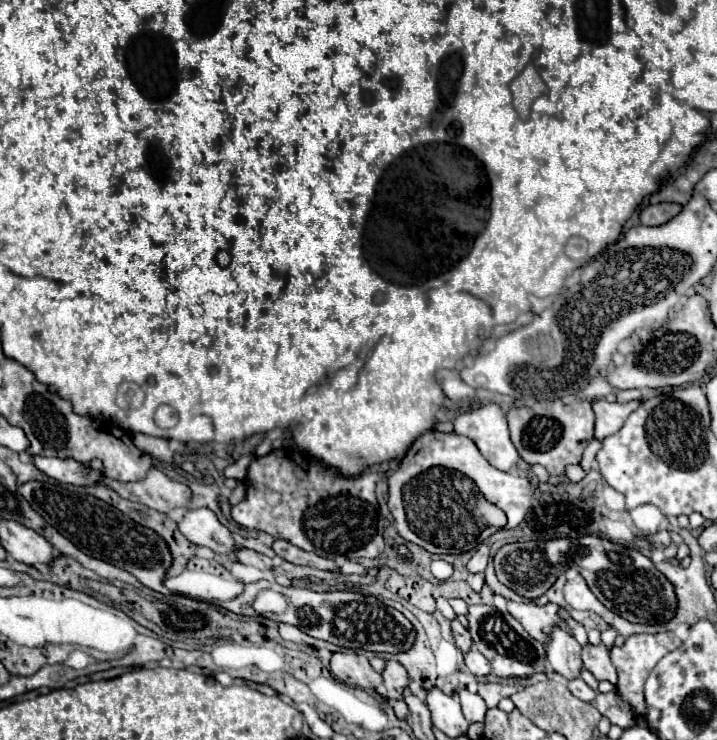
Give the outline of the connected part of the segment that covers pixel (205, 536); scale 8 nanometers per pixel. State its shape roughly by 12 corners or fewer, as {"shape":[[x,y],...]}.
{"shape":[[192,509],[180,533],[218,555],[236,553],[232,533],[210,509]]}

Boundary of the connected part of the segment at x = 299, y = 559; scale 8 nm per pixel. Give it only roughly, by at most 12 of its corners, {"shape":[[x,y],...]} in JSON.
{"shape":[[284,539],[272,549],[294,565],[340,573],[340,567],[316,553],[302,551]]}

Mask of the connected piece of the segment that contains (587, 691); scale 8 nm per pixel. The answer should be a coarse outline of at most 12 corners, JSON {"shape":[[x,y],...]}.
{"shape":[[580,677],[568,681],[574,697],[592,703],[596,691],[592,691]]}

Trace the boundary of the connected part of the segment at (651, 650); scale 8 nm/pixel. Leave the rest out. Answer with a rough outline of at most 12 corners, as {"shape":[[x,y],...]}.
{"shape":[[674,633],[632,635],[610,651],[618,693],[646,717],[644,681],[678,649]]}

